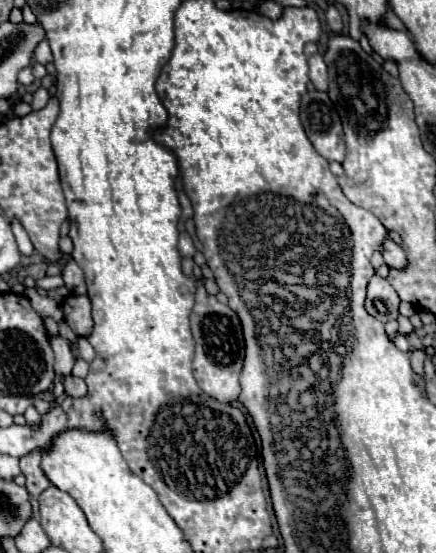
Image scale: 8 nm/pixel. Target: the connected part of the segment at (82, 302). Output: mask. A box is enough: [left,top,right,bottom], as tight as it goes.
[63,295,93,337]

